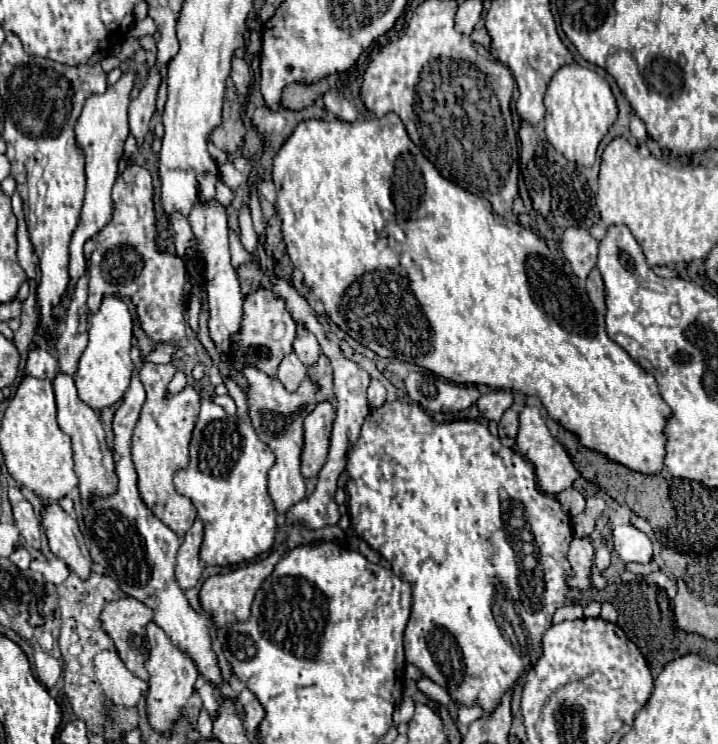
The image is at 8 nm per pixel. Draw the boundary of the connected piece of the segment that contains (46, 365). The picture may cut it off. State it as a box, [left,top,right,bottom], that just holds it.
[27,348,57,380]

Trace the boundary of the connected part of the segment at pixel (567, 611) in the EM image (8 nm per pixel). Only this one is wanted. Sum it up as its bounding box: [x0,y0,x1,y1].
[553,604,583,622]

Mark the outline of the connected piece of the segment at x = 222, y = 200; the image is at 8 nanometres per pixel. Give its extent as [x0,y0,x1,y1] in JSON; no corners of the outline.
[215,180,233,206]

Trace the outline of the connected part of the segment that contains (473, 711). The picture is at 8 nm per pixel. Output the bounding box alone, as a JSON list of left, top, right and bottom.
[457,706,483,728]

